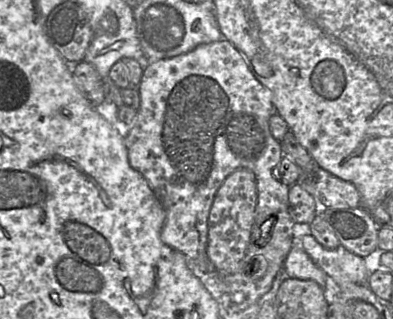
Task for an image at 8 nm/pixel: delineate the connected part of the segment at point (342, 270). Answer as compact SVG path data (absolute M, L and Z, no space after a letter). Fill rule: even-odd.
M304 235L301 240L305 252L312 261L330 276L338 287L348 283L368 283L372 273L368 271L363 257L348 251L342 245L328 249L312 235Z

